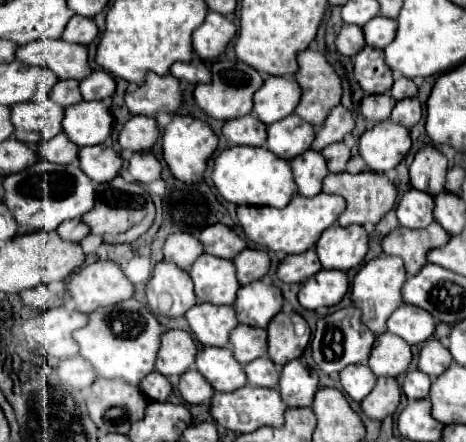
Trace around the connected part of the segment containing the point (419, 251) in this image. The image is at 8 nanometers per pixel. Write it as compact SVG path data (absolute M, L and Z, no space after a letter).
M432 223L426 229L394 229L390 235L384 237L382 249L386 255L396 255L404 261L408 275L416 275L426 263L426 253L430 249L446 245L450 235L438 225Z

